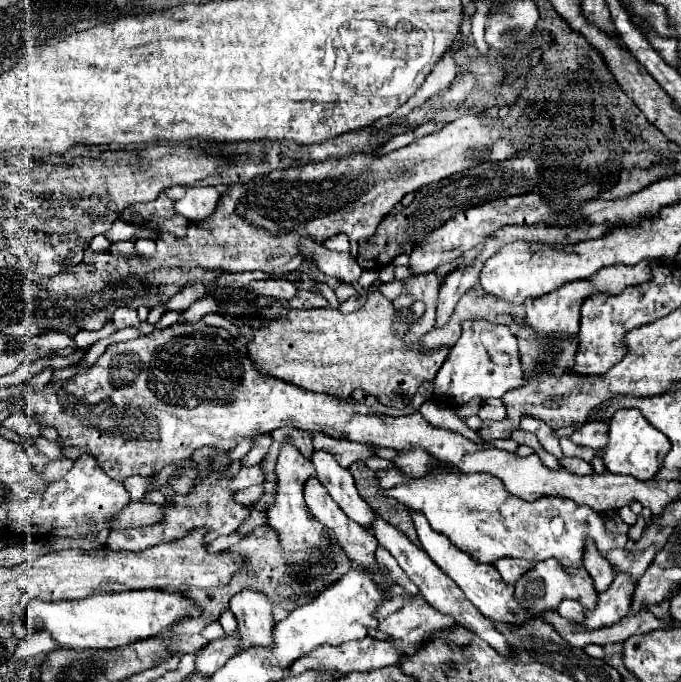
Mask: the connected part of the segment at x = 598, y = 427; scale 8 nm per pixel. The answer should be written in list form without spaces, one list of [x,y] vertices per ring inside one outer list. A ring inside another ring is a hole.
[[[586,422],[582,428],[578,428],[570,438],[574,444],[580,444],[580,446],[588,446],[592,450],[598,450],[598,448],[604,448],[606,446],[606,440],[608,440],[608,424],[606,422]]]

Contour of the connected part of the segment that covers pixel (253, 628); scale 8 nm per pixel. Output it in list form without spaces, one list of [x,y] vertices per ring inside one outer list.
[[[242,590],[232,596],[230,610],[236,616],[238,632],[242,640],[250,646],[272,648],[272,630],[274,630],[274,606],[268,598],[256,590]]]

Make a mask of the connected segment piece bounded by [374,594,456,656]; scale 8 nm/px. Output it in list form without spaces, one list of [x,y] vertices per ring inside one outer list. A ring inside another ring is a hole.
[[[396,594],[396,596],[392,596],[390,600],[386,600],[384,604],[378,606],[378,610],[374,612],[374,616],[378,620],[378,630],[384,632],[390,642],[398,644],[398,648],[404,650],[408,656],[412,656],[420,648],[424,636],[434,634],[434,632],[440,632],[440,630],[450,628],[450,626],[456,624],[452,616],[446,616],[446,614],[434,610],[420,594],[418,596]],[[420,624],[426,624],[426,626],[420,626]],[[420,628],[422,628],[422,632],[420,632]]]

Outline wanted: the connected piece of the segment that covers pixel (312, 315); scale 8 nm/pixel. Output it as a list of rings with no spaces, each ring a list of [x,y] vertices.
[[[378,290],[370,292],[366,304],[352,314],[342,314],[332,308],[314,310],[290,310],[288,314],[260,326],[246,350],[256,370],[266,376],[292,382],[310,392],[326,392],[346,398],[356,388],[374,394],[382,404],[392,408],[404,408],[422,382],[436,376],[448,350],[434,354],[420,354],[420,342],[406,346],[404,336],[394,336],[394,318],[408,318],[414,324],[410,308],[400,312]]]

